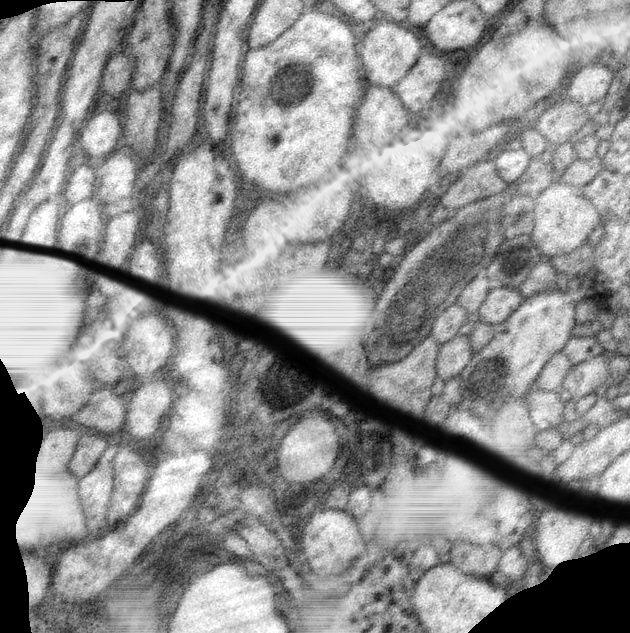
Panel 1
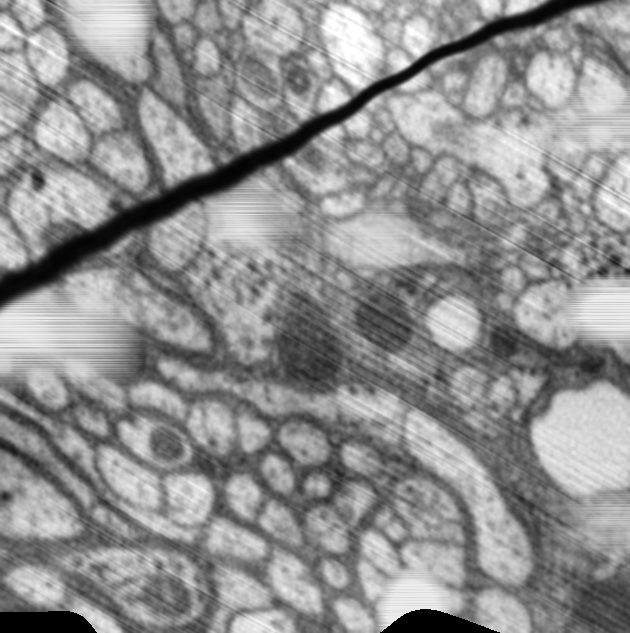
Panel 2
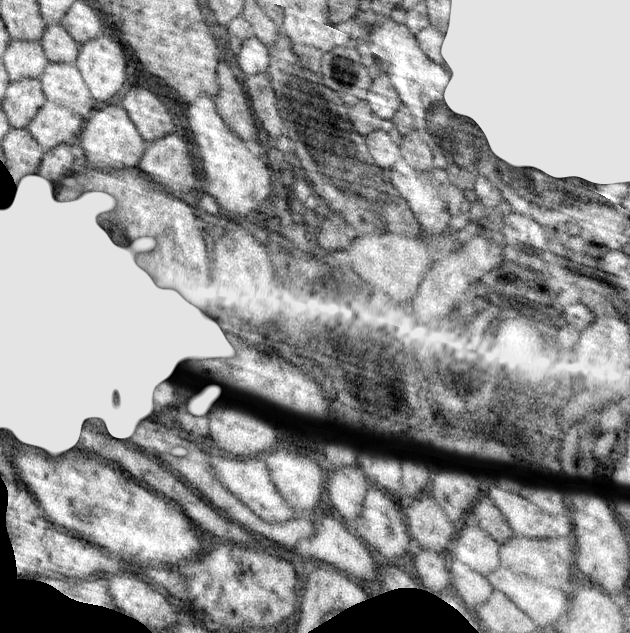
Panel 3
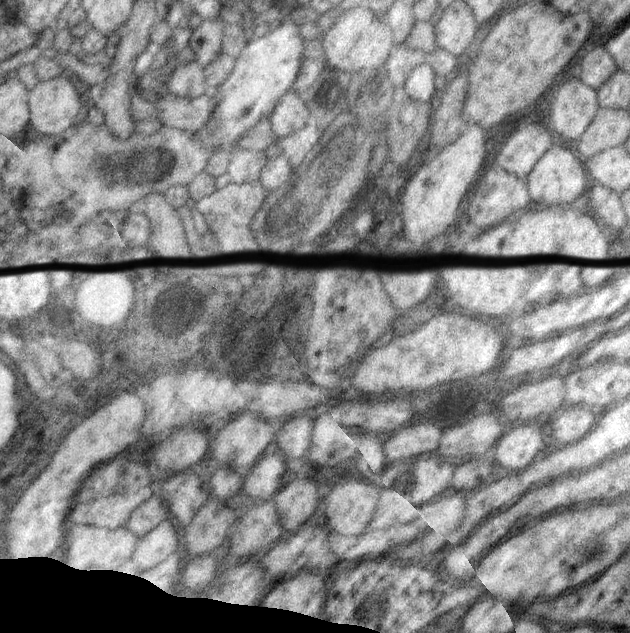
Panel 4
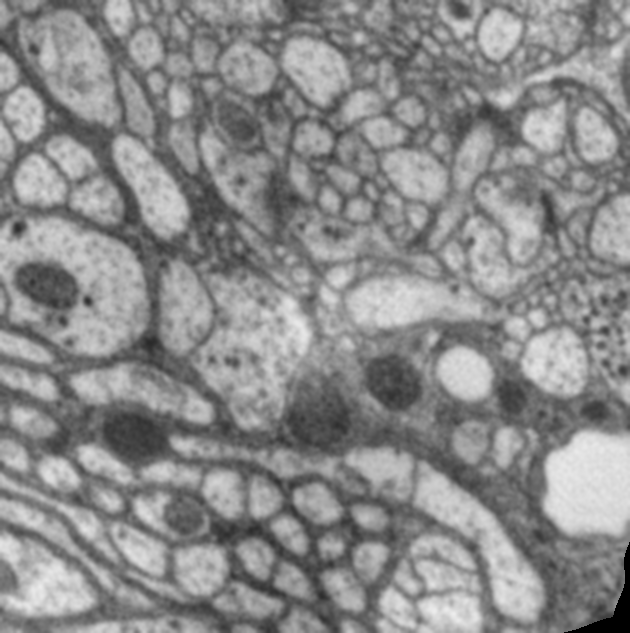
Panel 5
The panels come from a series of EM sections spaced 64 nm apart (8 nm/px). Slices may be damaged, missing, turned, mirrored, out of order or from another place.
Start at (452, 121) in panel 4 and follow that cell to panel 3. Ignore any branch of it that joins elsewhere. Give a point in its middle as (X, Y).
(235, 112)

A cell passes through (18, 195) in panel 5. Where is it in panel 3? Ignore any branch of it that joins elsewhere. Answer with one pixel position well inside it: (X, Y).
(108, 139)

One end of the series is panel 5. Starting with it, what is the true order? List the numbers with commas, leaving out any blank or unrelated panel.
5, 2, 4, 1, 3

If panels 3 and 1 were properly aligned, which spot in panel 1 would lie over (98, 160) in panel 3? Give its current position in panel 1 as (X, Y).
(365, 51)

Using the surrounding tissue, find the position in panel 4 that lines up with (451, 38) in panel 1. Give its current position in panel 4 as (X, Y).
(557, 116)

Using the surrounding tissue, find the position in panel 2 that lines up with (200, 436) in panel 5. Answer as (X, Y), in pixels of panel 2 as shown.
(183, 360)

